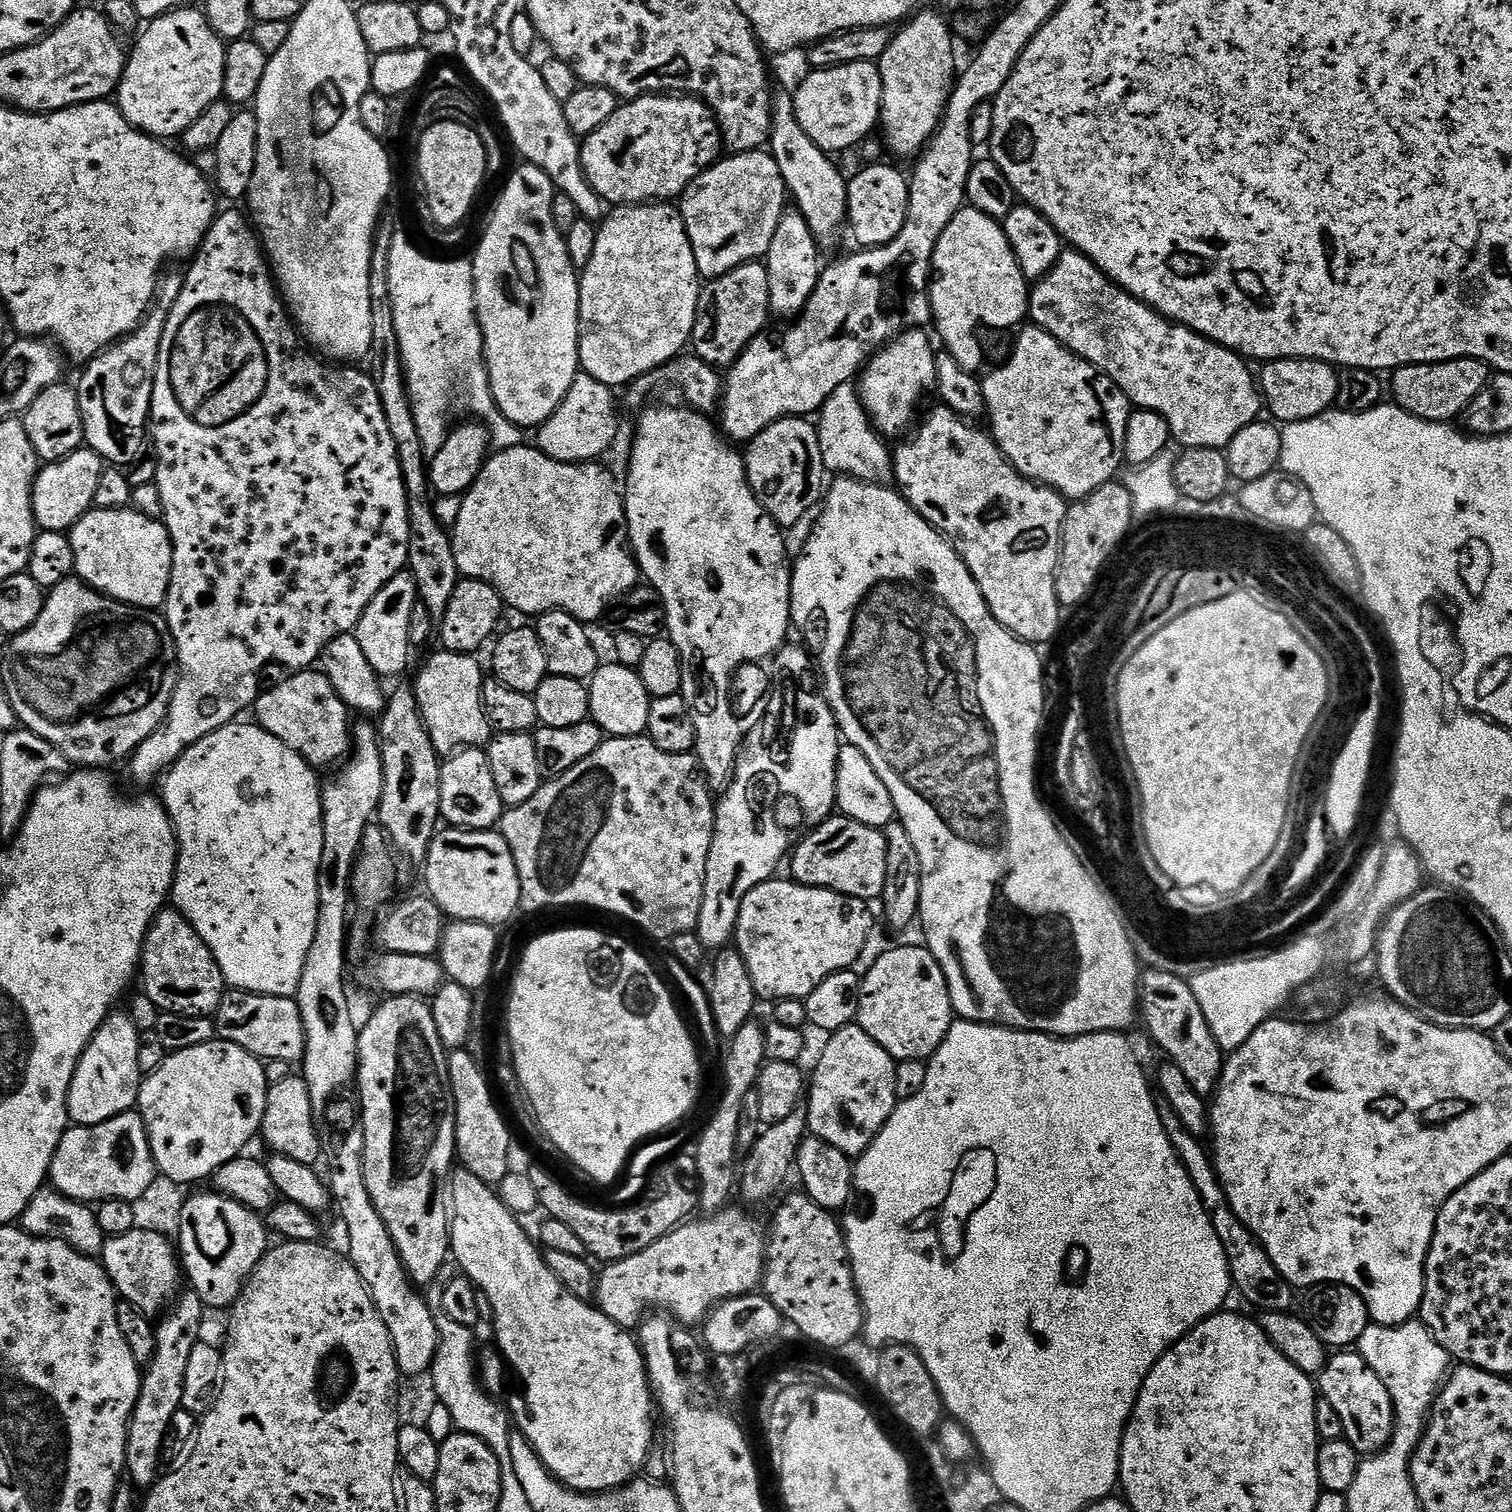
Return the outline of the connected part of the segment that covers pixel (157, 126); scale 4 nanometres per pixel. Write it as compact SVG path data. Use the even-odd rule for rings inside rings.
M196 6L173 8L157 20L147 21L136 38L136 45L130 48L126 56L120 87L114 93L115 103L126 122L130 122L139 132L157 138L179 137L194 122L194 118L206 110L206 106L223 97L225 41L220 40L214 30L210 30L210 22Z

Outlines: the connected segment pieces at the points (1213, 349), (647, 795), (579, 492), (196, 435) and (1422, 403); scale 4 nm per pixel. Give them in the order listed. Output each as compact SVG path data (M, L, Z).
M1065 250L1061 252L1058 262L1050 270L1050 274L1046 274L1041 280L1035 281L1034 287L1030 292L1028 311L1031 323L1035 327L1046 330L1057 342L1071 350L1075 356L1081 356L1083 360L1095 366L1099 372L1105 372L1127 394L1129 401L1137 409L1149 408L1151 412L1162 414L1162 418L1166 418L1166 422L1172 431L1172 440L1177 445L1184 444L1180 446L1183 446L1185 449L1227 449L1228 444L1234 438L1234 434L1238 434L1238 430L1257 423L1259 416L1256 415L1259 414L1260 408L1262 412L1262 393L1258 387L1258 380L1254 372L1247 368L1249 365L1237 353L1230 351L1228 348L1223 348L1220 344L1215 344L1212 340L1207 340L1205 336L1192 332L1190 329L1185 328L1183 324L1174 324L1172 321L1167 320L1166 317L1155 312L1151 306L1143 304L1141 300L1130 295L1125 288L1118 287L1102 270L1098 270L1098 266L1094 266L1094 262L1090 262L1090 258L1086 258L1078 251Z
M645 734L605 739L604 743L598 746L598 750L590 754L590 758L582 758L578 766L570 766L570 770L566 770L566 774L558 778L544 780L534 798L530 798L530 802L522 802L517 808L508 808L500 818L498 831L510 846L510 854L514 854L520 879L520 906L525 913L540 912L543 908L576 908L579 904L585 904L588 908L597 908L600 912L621 916L622 919L637 924L642 931L667 941L683 932L693 931L696 927L706 890L706 862L710 858L710 846L714 842L715 821L714 792L708 787L704 770L695 755L692 752L666 754L666 750L658 750L658 746L654 746L652 739Z
M520 444L517 448L504 448L501 452L493 451L484 462L484 468L478 474L471 488L464 493L459 501L460 513L456 516L456 525L451 525L450 535L454 558L458 562L461 577L469 580L481 580L490 585L500 595L501 601L508 604L516 612L524 616L539 618L546 612L565 612L581 622L596 620L600 615L607 613L619 601L621 596L637 587L638 565L636 557L628 542L628 519L624 509L624 497L621 485L603 468L603 463L589 462L587 464L567 464L550 458L535 446Z
M221 211L215 222L210 226L210 230L206 234L206 238L200 244L200 251L196 253L192 264L186 268L184 272L184 285L178 295L171 301L172 308L167 309L168 321L164 327L162 334L162 342L160 343L160 353L158 354L158 366L156 367L156 377L154 378L154 390L152 391L152 411L150 413L150 436L156 439L156 452L154 452L154 459L156 461L157 472L154 483L161 492L162 506L164 507L163 522L168 527L168 533L172 539L172 577L170 578L170 586L168 593L164 599L164 607L162 615L164 621L170 626L170 634L176 643L176 666L178 675L176 677L176 685L174 686L174 694L170 698L170 706L166 718L158 726L158 730L154 730L154 734L150 734L150 738L146 738L146 742L142 742L136 747L136 751L132 753L130 759L127 761L126 767L128 772L132 775L132 780L136 784L152 784L161 779L162 774L167 773L168 769L175 764L177 758L190 746L194 746L194 742L198 742L202 738L206 738L206 734L210 734L214 730L218 730L222 726L233 723L237 719L239 712L244 712L253 707L256 702L256 697L262 691L262 683L260 684L260 675L264 672L264 667L268 663L285 664L288 670L308 670L319 661L322 650L330 642L334 642L334 638L339 636L347 636L355 629L357 622L362 618L362 614L366 610L366 606L370 606L370 602L374 598L374 594L378 594L378 590L382 590L382 586L386 582L390 582L390 578L394 578L399 572L405 571L408 563L408 543L410 542L410 522L408 521L408 499L406 498L406 486L402 478L402 470L398 462L398 450L394 446L394 438L390 438L390 426L386 426L386 414L382 410L382 398L378 398L378 390L376 383L373 382L371 375L367 371L359 372L359 367L356 366L337 366L332 362L325 362L319 355L313 354L302 343L301 337L298 335L297 329L294 327L293 321L290 319L289 313L286 311L286 305L278 295L277 285L274 283L274 277L270 271L269 265L266 263L266 253L262 247L262 241L258 235L257 229L254 227L253 221L249 219L243 211L240 212L224 212Z
M1447 360L1437 364L1407 364L1405 368L1395 369L1391 373L1392 384L1390 380L1391 399L1402 410L1414 414L1423 420L1435 420L1437 422L1452 422L1463 417L1464 411L1478 398L1478 394L1488 385L1490 379L1490 369L1487 364L1480 360Z

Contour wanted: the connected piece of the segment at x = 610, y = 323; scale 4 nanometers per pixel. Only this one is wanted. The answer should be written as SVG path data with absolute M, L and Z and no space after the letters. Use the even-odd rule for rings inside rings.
M653 202L650 204L630 204L627 206L616 206L599 221L596 230L596 241L594 242L594 254L590 262L579 273L580 277L580 366L583 375L590 378L598 378L598 382L608 385L616 390L621 386L627 386L639 376L653 372L656 368L661 368L664 364L669 364L675 360L689 347L696 321L696 311L698 310L698 298L702 287L702 277L698 266L694 262L694 250L690 246L690 238L686 234L684 220L680 216L679 207L668 202Z

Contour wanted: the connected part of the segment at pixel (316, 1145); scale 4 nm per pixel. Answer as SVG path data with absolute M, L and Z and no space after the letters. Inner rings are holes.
M291 1074L282 1079L277 1084L271 1085L266 1098L266 1114L264 1121L259 1130L259 1135L264 1136L266 1143L272 1147L271 1151L278 1156L286 1158L294 1158L294 1162L302 1162L303 1164L315 1165L316 1159L322 1156L322 1136L318 1131L318 1120L316 1124L317 1109L312 1107L312 1099L310 1098L310 1090L306 1086L303 1075Z

